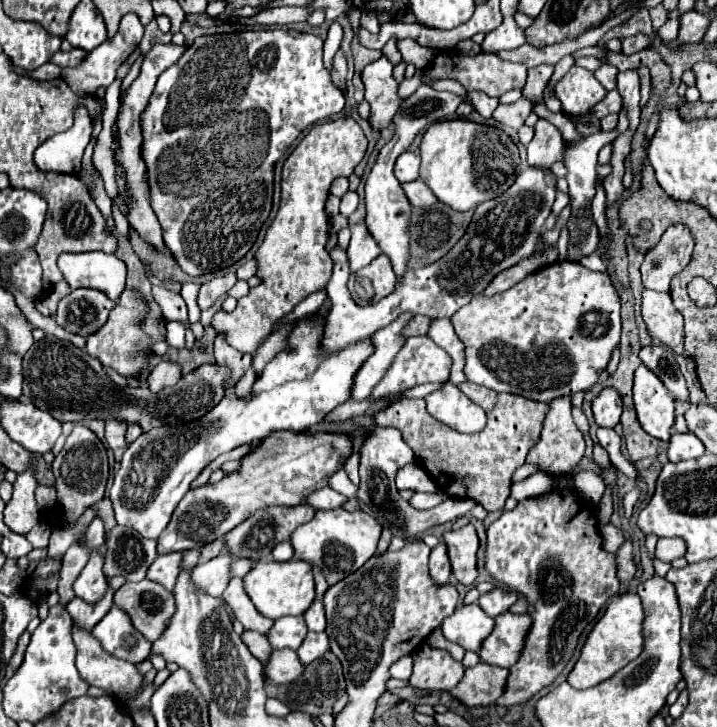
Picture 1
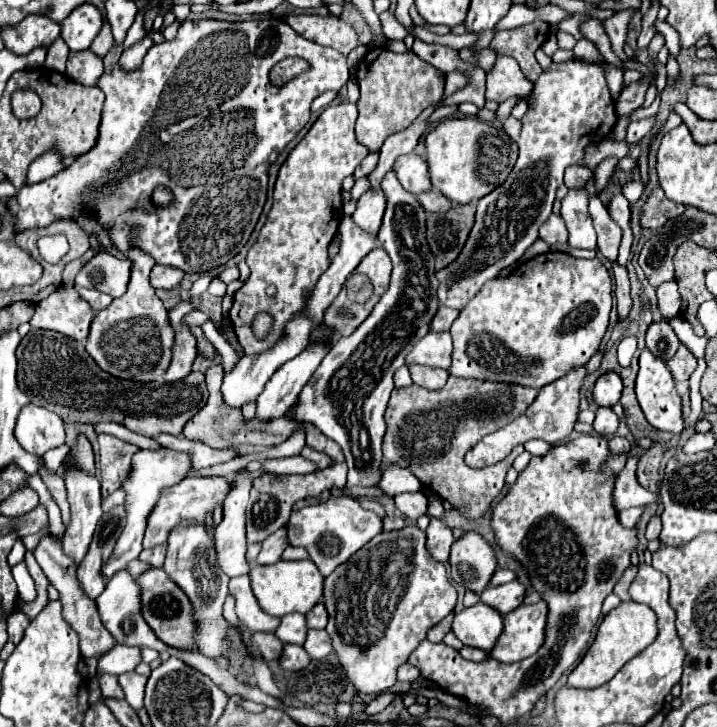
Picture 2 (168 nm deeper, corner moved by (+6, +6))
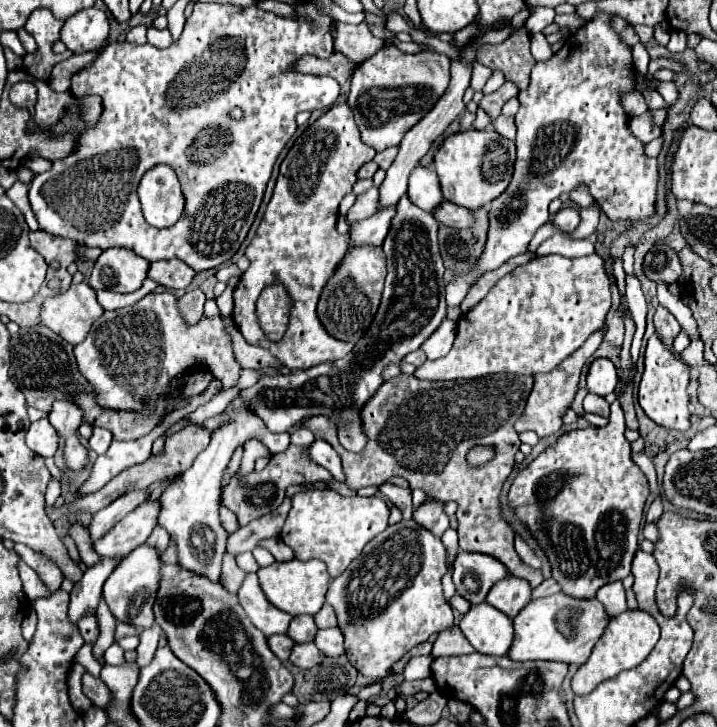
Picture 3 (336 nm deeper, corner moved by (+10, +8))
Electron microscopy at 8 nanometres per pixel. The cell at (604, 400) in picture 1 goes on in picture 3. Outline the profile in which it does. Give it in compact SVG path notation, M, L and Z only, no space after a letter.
M598 358L590 364L588 392L598 394L598 396L606 396L606 394L614 392L616 384L618 384L618 370L608 358Z

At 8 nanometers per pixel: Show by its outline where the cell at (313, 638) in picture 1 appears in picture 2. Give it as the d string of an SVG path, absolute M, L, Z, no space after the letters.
M308 630L308 638L304 642L304 648L314 660L322 660L334 652L332 638L328 638L326 630Z

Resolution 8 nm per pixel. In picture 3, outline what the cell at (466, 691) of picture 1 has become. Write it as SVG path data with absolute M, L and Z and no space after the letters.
M458 626L440 632L434 642L434 648L432 648L432 656L464 656L470 652L474 652L474 648L464 638L464 634L460 632Z

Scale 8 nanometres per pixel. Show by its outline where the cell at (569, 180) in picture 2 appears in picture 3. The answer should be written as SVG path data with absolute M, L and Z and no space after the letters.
M578 186L572 194L570 194L570 198L572 198L572 202L574 204L578 204L580 208L586 208L586 206L590 206L594 200L592 200L592 194L588 192L588 186Z

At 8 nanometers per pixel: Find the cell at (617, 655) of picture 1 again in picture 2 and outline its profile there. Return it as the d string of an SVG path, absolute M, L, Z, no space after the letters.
M622 602L614 608L600 624L598 634L590 650L584 654L582 662L572 670L568 676L568 686L572 688L598 688L606 684L630 658L640 654L650 642L656 640L656 614L646 604L636 602Z

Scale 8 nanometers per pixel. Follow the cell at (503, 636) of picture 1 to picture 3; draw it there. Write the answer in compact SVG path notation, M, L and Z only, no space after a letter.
M562 592L548 598L538 598L526 604L514 622L514 640L508 658L526 660L560 660L568 664L584 664L608 624L608 616L598 600L576 600Z

